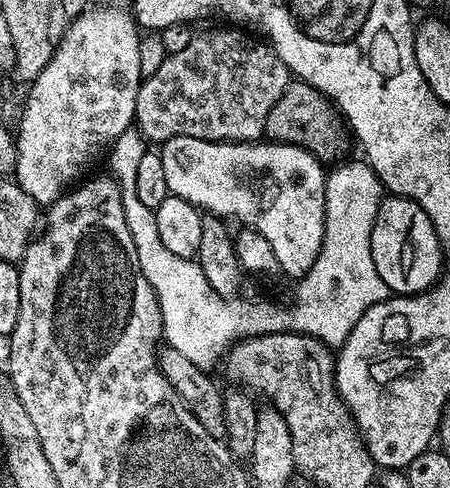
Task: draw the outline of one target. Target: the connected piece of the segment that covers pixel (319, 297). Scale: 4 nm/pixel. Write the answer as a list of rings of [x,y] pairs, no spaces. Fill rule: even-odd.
[[[131,128],[114,141],[112,153],[109,155],[113,177],[122,190],[122,204],[124,206],[124,220],[128,222],[128,232],[136,244],[136,256],[140,264],[140,272],[144,272],[144,280],[152,288],[156,300],[160,304],[162,317],[162,336],[165,345],[176,348],[192,364],[201,370],[213,371],[213,366],[223,361],[230,353],[231,346],[243,338],[255,338],[265,334],[307,334],[309,338],[316,338],[325,346],[341,348],[344,340],[356,328],[358,314],[368,312],[372,304],[380,304],[391,297],[390,290],[380,280],[380,272],[376,272],[376,264],[372,264],[372,224],[376,220],[376,212],[380,208],[384,197],[384,187],[376,176],[370,163],[365,160],[346,162],[335,165],[327,173],[324,188],[324,240],[312,268],[303,274],[297,283],[298,291],[294,294],[294,303],[285,310],[274,302],[241,302],[241,297],[225,298],[215,292],[208,284],[208,278],[198,267],[194,258],[172,256],[164,244],[160,244],[160,234],[156,232],[156,216],[154,210],[142,204],[136,196],[136,174],[138,161],[148,151],[148,143],[137,129]],[[350,306],[358,306],[357,313],[350,314]]]

